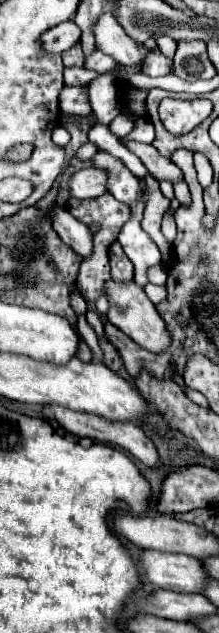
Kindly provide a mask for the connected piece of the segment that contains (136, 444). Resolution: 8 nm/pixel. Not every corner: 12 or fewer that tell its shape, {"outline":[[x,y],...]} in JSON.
{"outline":[[43,406],[67,432],[109,442],[147,466],[159,462],[137,424]]}

